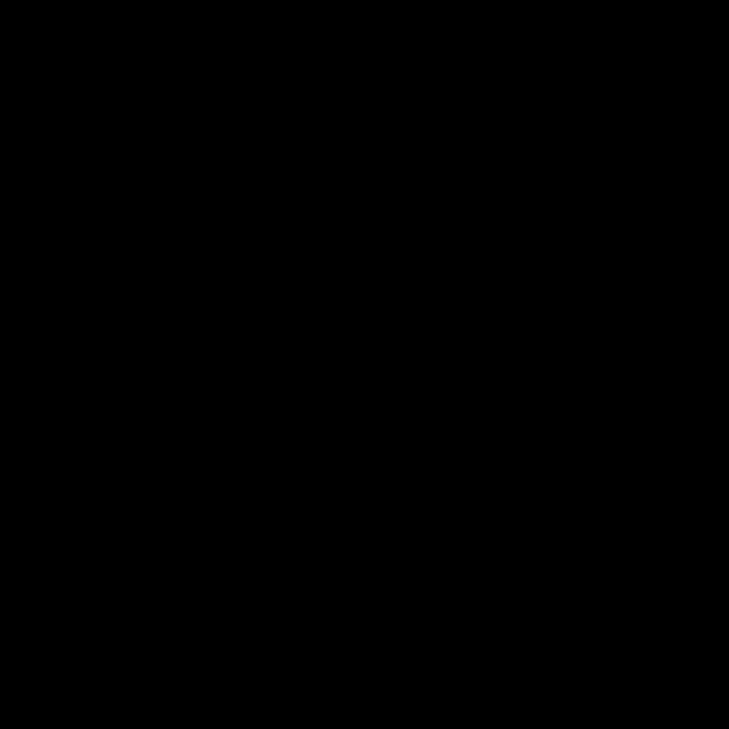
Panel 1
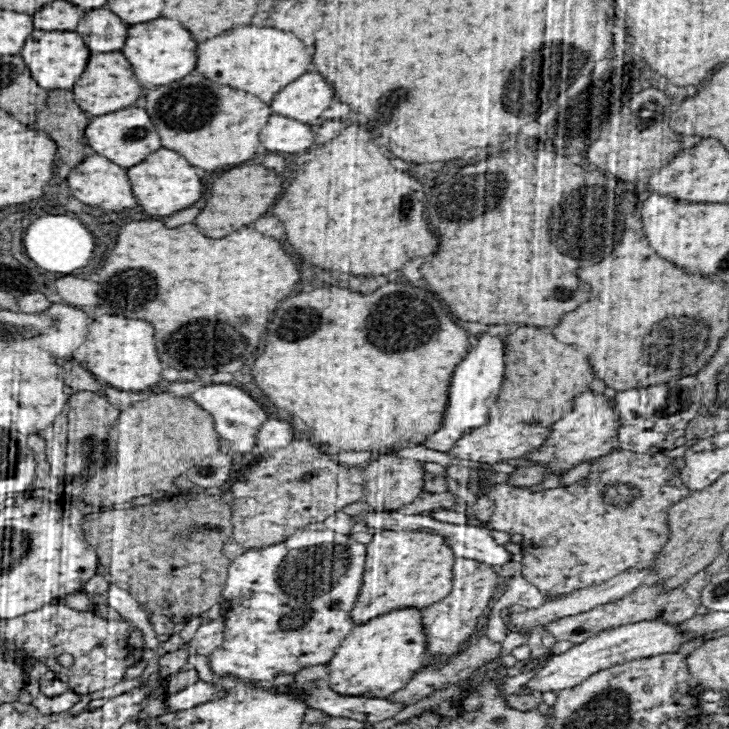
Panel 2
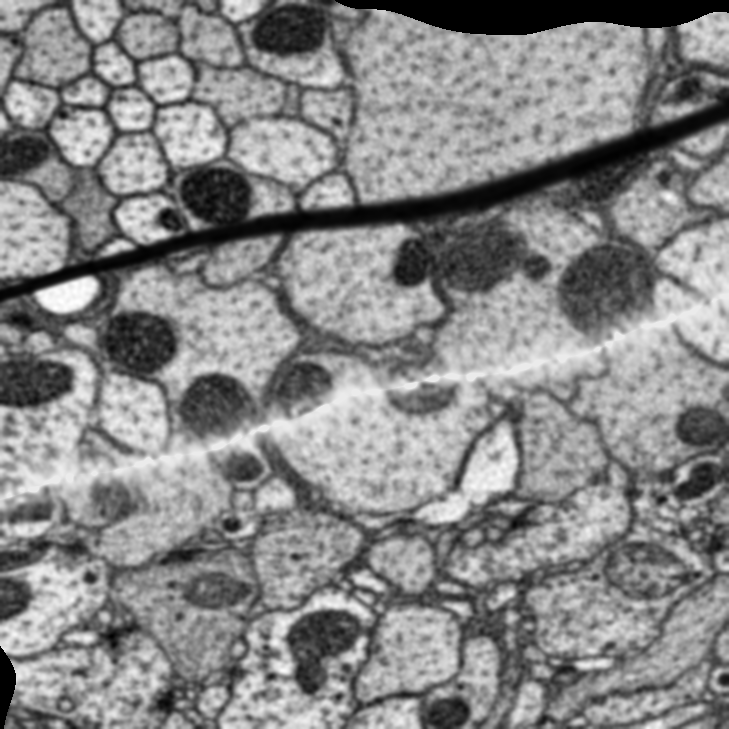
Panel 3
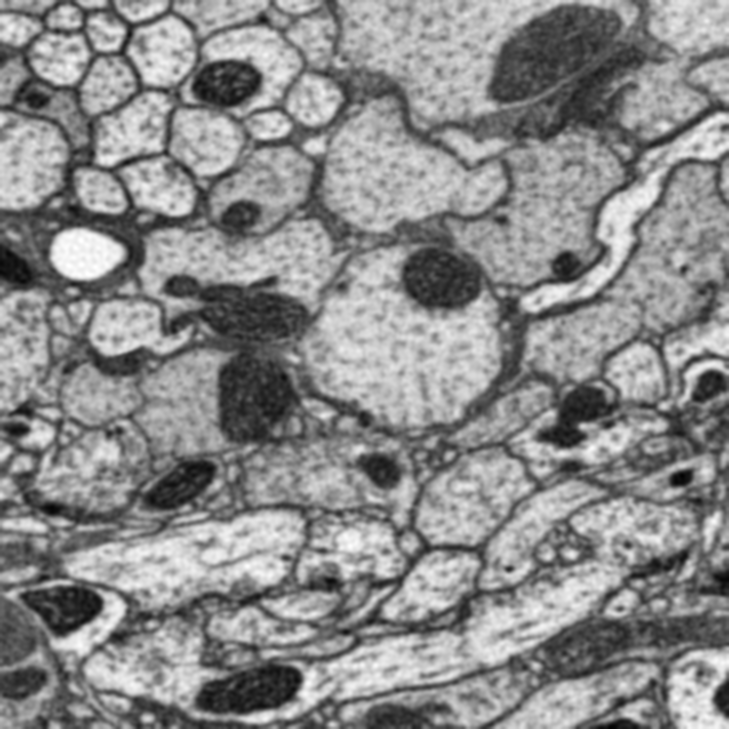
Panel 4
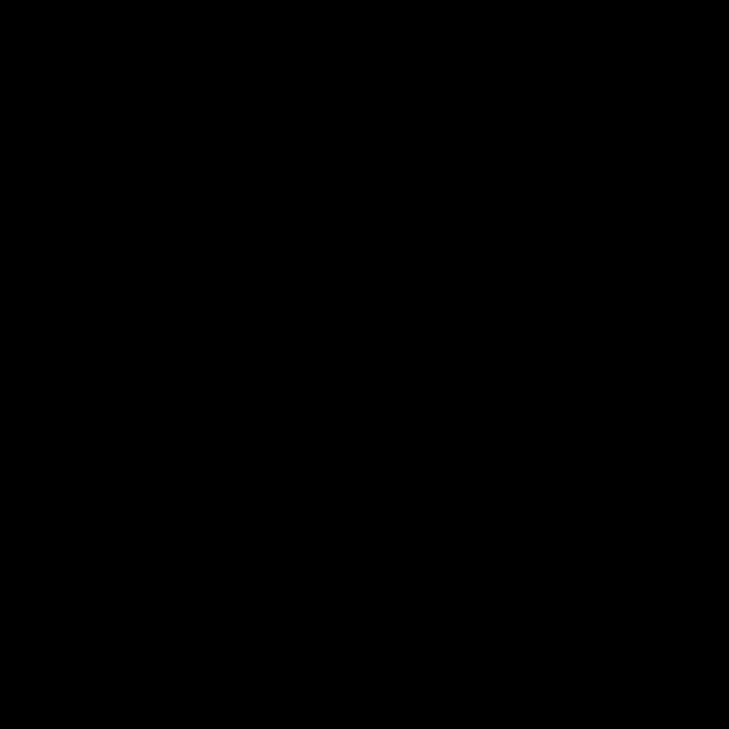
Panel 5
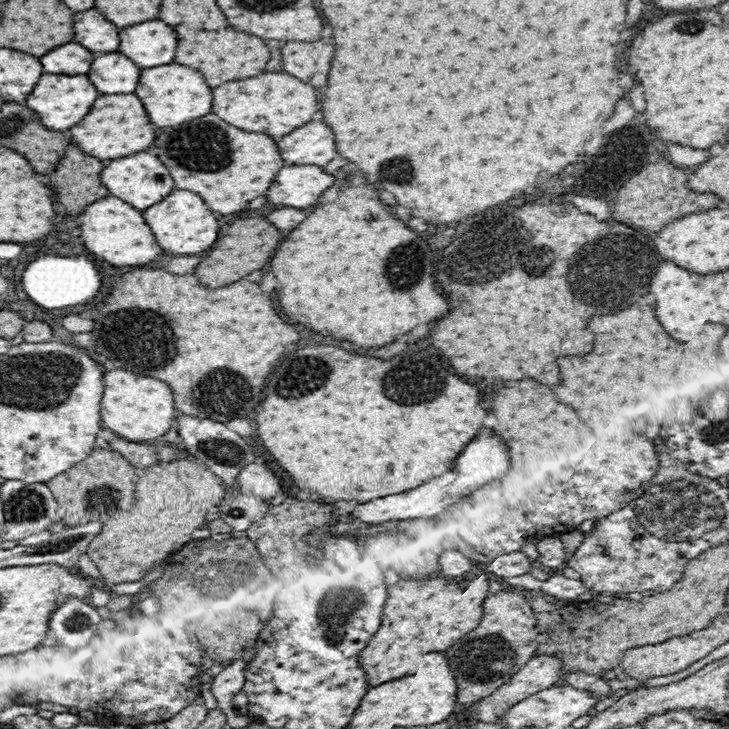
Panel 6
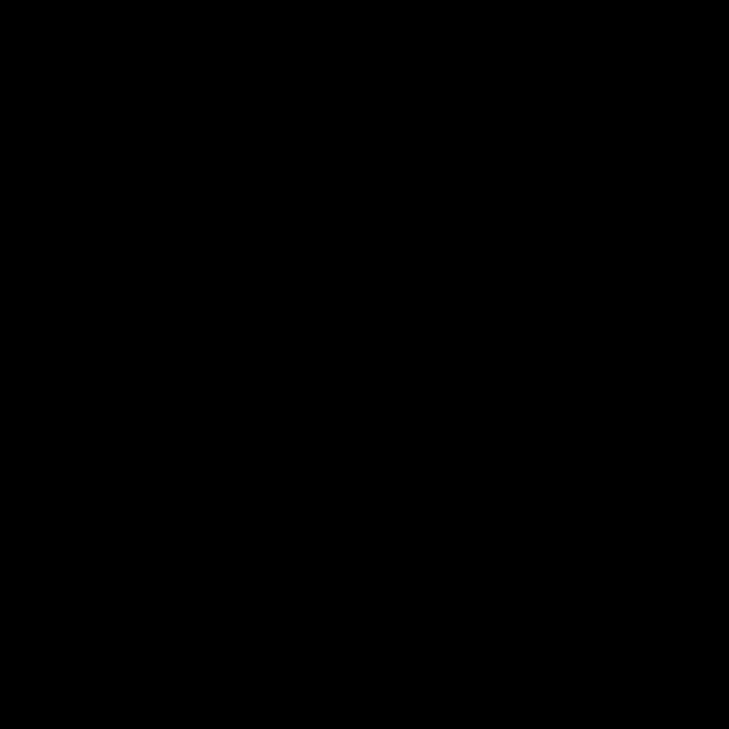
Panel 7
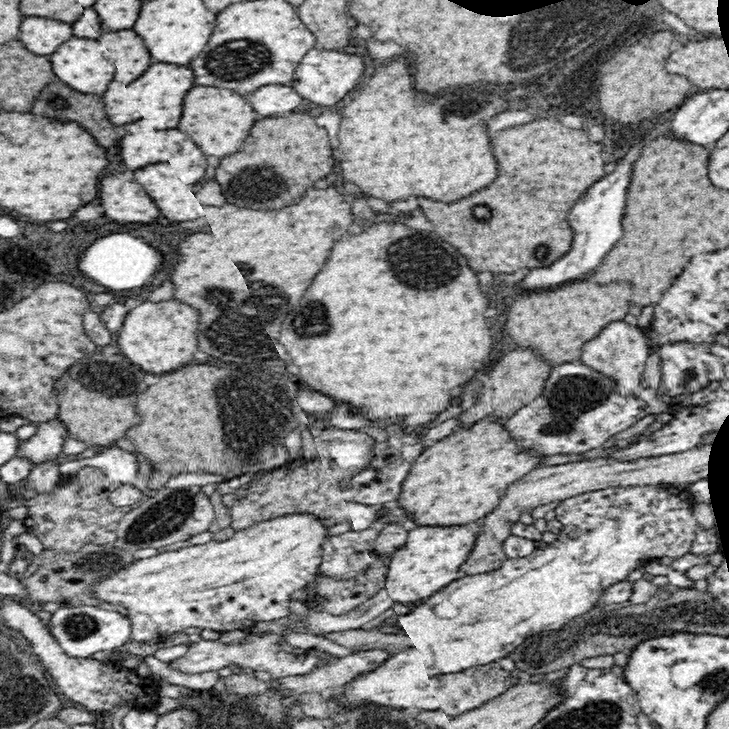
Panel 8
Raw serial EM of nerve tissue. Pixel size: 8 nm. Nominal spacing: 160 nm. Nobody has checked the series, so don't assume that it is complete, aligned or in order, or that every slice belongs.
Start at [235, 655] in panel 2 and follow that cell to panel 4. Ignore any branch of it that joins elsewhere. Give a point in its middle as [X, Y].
[343, 546]

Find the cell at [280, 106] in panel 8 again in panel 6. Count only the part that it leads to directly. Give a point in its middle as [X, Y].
[293, 187]

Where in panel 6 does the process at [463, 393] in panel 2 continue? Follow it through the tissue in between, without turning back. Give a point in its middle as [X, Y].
[483, 460]

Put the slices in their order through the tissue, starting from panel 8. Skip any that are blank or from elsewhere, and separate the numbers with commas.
8, 4, 2, 3, 6

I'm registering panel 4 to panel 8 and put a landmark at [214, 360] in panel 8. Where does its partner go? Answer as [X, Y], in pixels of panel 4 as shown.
[221, 336]

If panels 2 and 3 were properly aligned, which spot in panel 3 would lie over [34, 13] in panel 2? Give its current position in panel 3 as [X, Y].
[68, 86]

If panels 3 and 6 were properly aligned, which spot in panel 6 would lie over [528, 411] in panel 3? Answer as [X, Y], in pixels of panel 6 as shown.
[523, 393]

